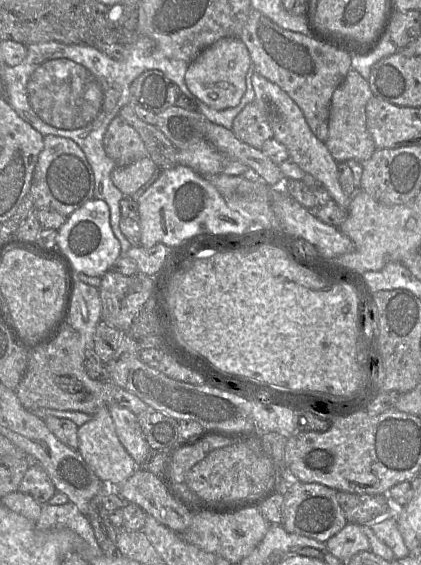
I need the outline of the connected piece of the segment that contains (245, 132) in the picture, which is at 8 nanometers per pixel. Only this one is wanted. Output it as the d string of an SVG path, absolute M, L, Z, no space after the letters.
M255 101L247 104L234 118L231 130L239 140L258 149L273 138L272 129Z

